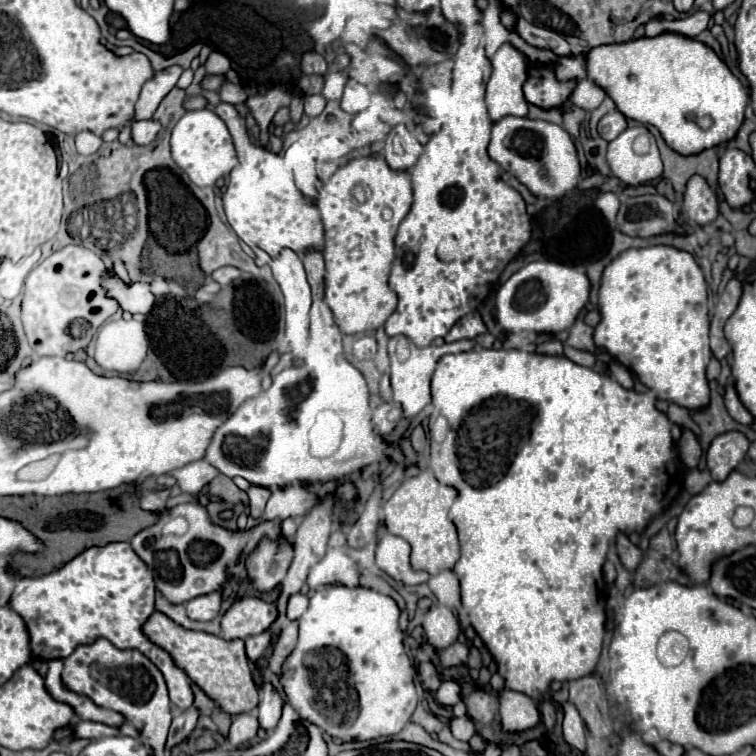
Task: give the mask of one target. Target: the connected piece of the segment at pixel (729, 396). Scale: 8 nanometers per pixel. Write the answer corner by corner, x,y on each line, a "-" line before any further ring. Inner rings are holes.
728,384
726,386
726,394
724,394
724,400
726,400
726,408
728,408
728,414
736,420
736,422
740,422
740,424
746,424
746,426
750,426
750,424
754,424
754,416
742,406
742,402
738,400
738,394
736,394
736,390
734,390
734,386
732,384

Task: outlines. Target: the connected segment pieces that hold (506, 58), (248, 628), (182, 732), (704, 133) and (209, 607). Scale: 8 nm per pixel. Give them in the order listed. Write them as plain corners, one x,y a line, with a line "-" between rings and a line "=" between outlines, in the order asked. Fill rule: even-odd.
506,44
492,58
492,74
486,84
486,106
492,122
504,116
528,116
528,102
522,84
528,78
526,56
=
242,598
234,602
222,616
222,636
226,640
248,638
262,634
278,618
276,604
268,604
260,598
=
188,708
188,710
182,710
180,714
176,714
174,720
172,720
172,726
170,726
166,748
172,748
178,742
182,742
196,728
198,718
200,718
200,710
198,708
=
660,34
656,38
630,40
618,46
598,46
590,50
586,58
586,72
592,82
608,92
626,118
656,126
662,138
680,154
698,154
702,148
712,148
720,142
732,140
744,122
744,108
748,104
744,86
712,48
680,34
=
220,592
198,596
190,602
186,602
188,618
192,620
214,620
220,612

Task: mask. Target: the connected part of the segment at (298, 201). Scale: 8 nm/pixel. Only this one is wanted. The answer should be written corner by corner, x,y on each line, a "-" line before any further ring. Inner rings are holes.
220,102
214,112
226,122
240,162
230,174
230,182
226,186
226,192
222,194
224,212
236,236
250,248
264,250
266,254
270,254
270,258
276,258
284,248
290,248
296,254
302,254
306,250
322,252
324,228
318,206
314,200
302,196
302,192
296,188
292,170
284,164
284,158
250,142
244,118
232,104

